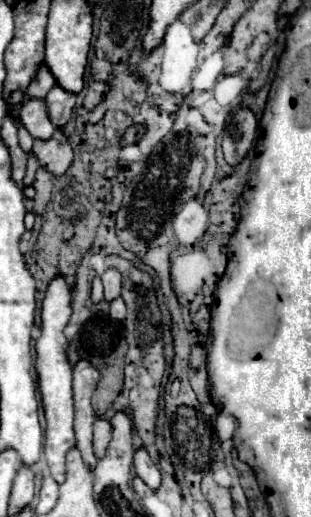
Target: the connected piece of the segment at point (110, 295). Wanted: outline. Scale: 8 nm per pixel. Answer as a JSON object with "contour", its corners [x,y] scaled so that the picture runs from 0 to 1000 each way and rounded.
{"contour":[[[347,520],[328,532],[328,547],[334,547],[334,578],[360,582],[386,571],[386,528],[379,520]]]}

